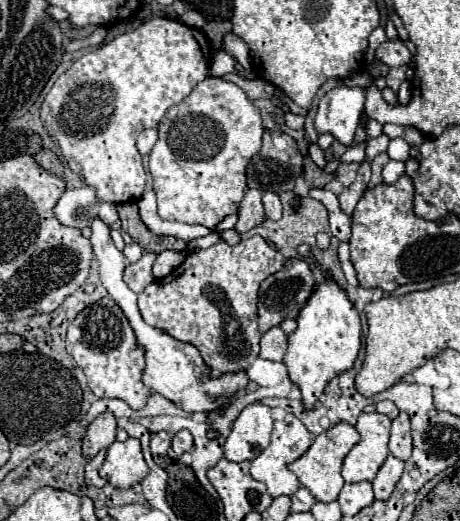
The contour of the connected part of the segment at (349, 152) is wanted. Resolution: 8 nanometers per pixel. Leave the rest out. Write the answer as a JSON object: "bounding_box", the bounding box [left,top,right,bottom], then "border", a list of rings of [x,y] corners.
{"bounding_box":[342,145,366,163],"border":[[[352,145],[352,147],[348,147],[342,157],[344,157],[344,161],[348,161],[348,163],[350,163],[350,161],[362,163],[362,159],[366,157],[366,155],[364,155],[364,145]]]}

